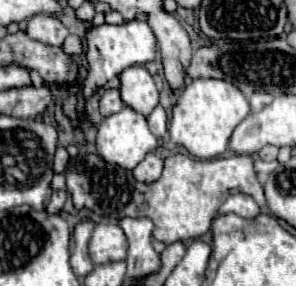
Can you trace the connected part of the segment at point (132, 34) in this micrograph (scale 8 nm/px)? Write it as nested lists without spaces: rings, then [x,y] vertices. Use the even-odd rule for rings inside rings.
[[[131,20],[119,26],[103,24],[99,28],[91,28],[87,32],[87,62],[89,62],[89,74],[83,82],[83,94],[85,98],[91,98],[91,94],[107,84],[107,76],[117,76],[123,68],[135,66],[135,64],[147,64],[155,60],[157,40],[153,30],[145,20]]]

